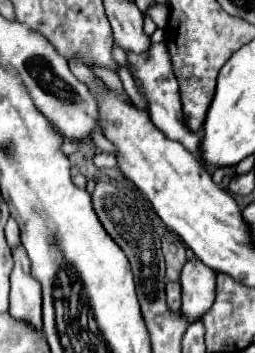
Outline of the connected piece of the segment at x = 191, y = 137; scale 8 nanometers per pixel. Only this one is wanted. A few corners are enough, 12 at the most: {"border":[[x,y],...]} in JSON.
{"border":[[166,44],[148,60],[128,54],[130,72],[160,132],[192,154],[200,132],[184,122]]}

